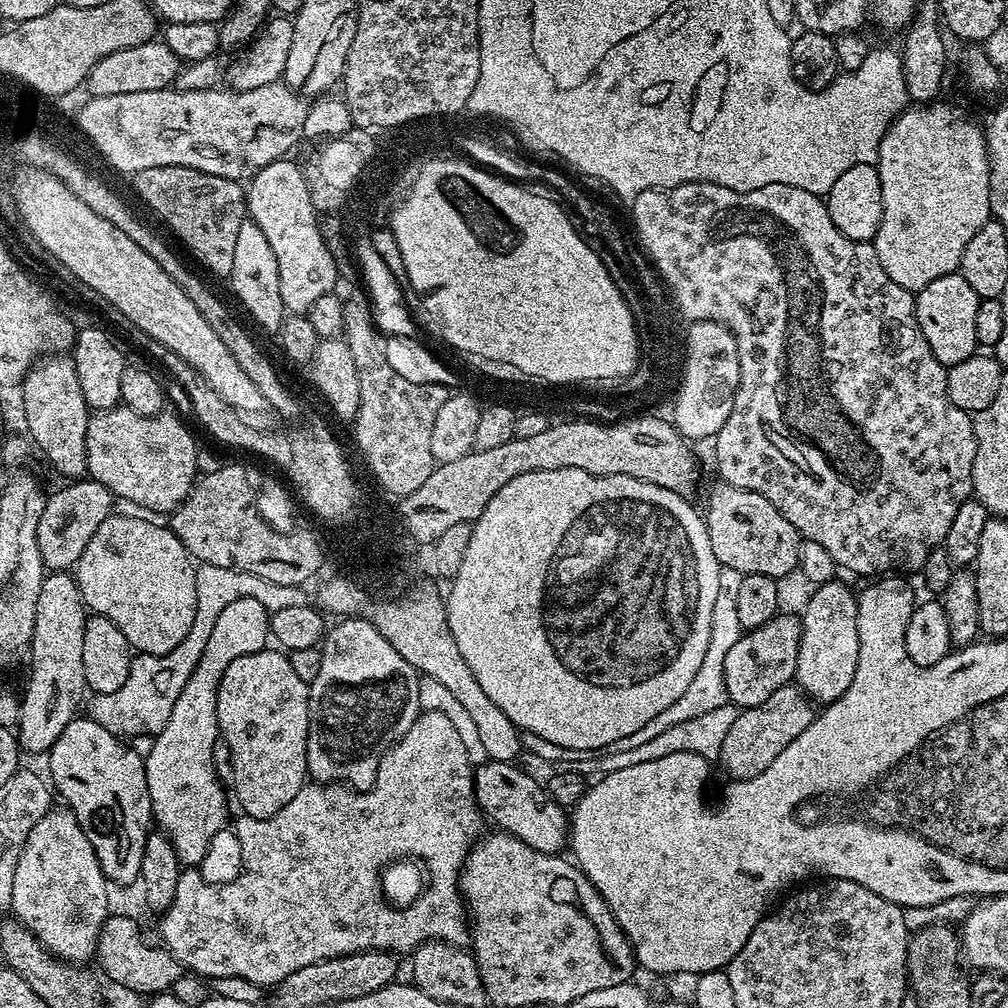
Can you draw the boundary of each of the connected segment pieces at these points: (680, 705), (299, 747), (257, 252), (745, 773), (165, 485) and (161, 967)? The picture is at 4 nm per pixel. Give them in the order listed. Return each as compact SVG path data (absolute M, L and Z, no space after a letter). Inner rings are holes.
M721 568L718 574L718 595L714 598L714 615L710 617L710 642L706 645L706 658L702 658L702 666L698 666L698 674L694 674L690 686L686 686L686 694L678 698L678 702L673 702L671 706L666 706L658 718L650 718L642 730L634 730L634 734L626 734L626 738L618 738L618 742L610 742L612 754L616 753L616 748L631 750L636 746L645 745L650 738L655 738L658 734L663 734L670 726L689 721L690 718L701 717L702 714L715 710L718 706L729 703L726 694L726 654L738 642L742 635L742 629L738 622L738 590L742 586L742 575L738 570Z
M265 650L234 658L220 679L216 695L216 717L220 736L233 756L234 776L230 783L236 791L240 812L254 818L271 818L302 790L308 775L308 684L298 678L283 651Z
M247 218L242 226L238 226L238 238L234 245L234 270L230 283L237 302L252 315L253 322L261 324L272 334L279 333L286 309L278 290L278 258L274 258L274 250L270 250L270 242L266 242L262 230L258 230L256 223Z
M795 683L782 686L753 708L740 710L730 730L726 730L724 742L718 757L719 764L732 780L749 780L762 774L778 754L782 754L785 746L796 737L797 729L784 728L784 720L776 712L804 712L810 707L810 701Z
M117 406L107 410L96 410L88 417L88 425L86 426L86 462L88 463L87 475L93 480L102 482L102 486L106 486L113 494L113 497L129 500L132 504L137 504L140 508L149 508L152 512L165 512L171 514L181 502L192 492L192 486L198 479L198 471L196 472L196 440L192 437L192 432L179 420L176 416L171 416L171 411L165 410L159 416L143 416L142 414L134 414L134 410Z
M113 913L104 920L96 943L96 960L99 961L110 982L124 985L139 994L154 996L169 991L172 984L184 974L184 967L171 951L158 945L148 944L137 922L130 916Z

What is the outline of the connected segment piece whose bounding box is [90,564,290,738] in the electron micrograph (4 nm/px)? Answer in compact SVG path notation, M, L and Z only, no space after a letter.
M200 564L196 568L196 613L186 638L182 638L182 642L178 642L178 646L174 646L170 654L133 655L126 682L122 682L122 686L118 686L118 690L110 694L99 694L95 697L90 719L106 726L106 730L121 738L155 737L156 733L161 732L166 726L170 710L174 710L174 702L178 702L178 694L182 692L182 686L186 684L190 674L194 674L198 658L202 658L202 650L206 650L206 641L210 639L210 630L214 630L214 621L218 619L218 614L222 614L222 610L226 610L230 602L238 602L238 598L247 596L258 598L258 602L262 602L262 606L267 608L269 613L273 613L282 610L290 592L289 589L266 582L254 574L246 574L233 568Z

